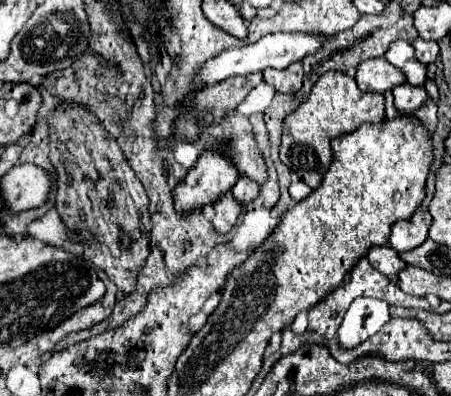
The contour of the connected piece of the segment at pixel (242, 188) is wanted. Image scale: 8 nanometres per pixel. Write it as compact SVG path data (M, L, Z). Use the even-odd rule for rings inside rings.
M240 175L238 181L236 181L236 185L232 187L234 197L240 199L244 205L246 205L248 201L256 199L256 197L258 197L258 191L260 191L260 187L256 185L256 181L250 179L250 177L246 177L246 175Z

